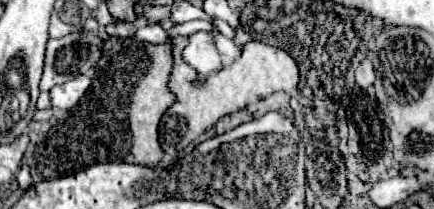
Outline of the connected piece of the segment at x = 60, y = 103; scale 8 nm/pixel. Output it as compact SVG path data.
M85 75L75 77L73 81L55 85L51 89L51 105L59 107L59 109L71 109L83 97L83 93L89 89L89 85L91 85L91 79Z

